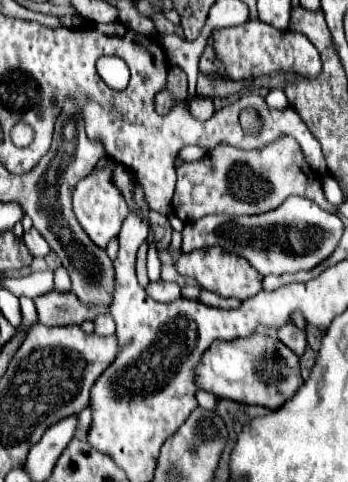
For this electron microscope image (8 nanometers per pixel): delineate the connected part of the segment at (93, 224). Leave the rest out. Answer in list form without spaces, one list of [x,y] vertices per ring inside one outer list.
[[[105,158],[105,168],[93,168],[93,172],[89,176],[85,176],[85,180],[79,180],[77,186],[73,188],[73,212],[75,212],[81,228],[87,232],[87,236],[99,248],[107,248],[109,240],[119,234],[121,224],[129,212],[123,192],[113,182],[115,166],[117,166],[117,162]]]

